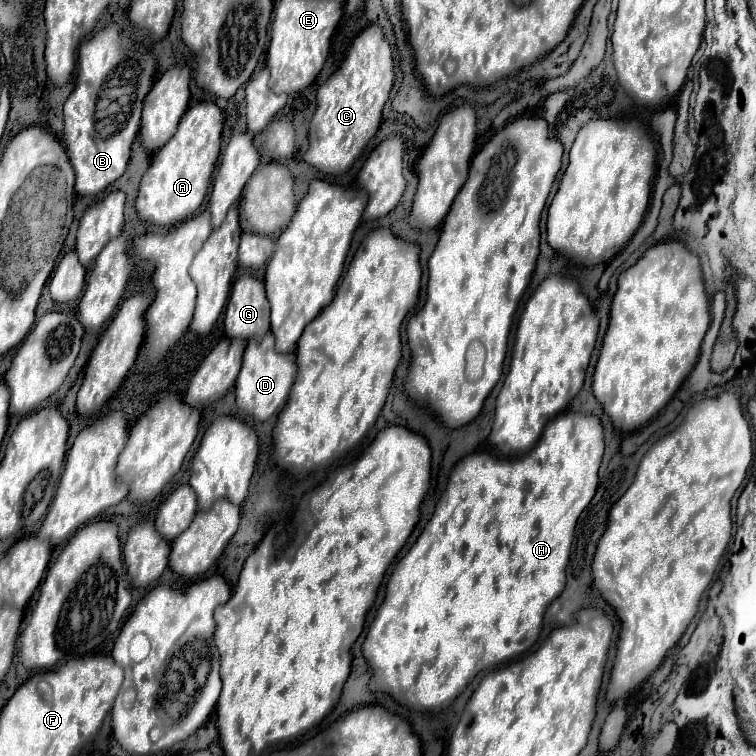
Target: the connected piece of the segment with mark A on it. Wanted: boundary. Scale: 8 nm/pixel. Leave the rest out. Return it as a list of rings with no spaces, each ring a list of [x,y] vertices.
[[[198,102],[186,110],[176,134],[154,154],[150,168],[142,176],[136,198],[136,212],[142,220],[156,226],[174,226],[188,220],[202,206],[220,154],[222,122],[224,114],[214,102]]]

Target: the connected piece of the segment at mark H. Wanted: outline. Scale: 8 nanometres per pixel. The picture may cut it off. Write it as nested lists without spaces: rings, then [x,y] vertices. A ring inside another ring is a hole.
[[[564,412],[558,414],[554,420],[550,420],[550,424],[546,424],[540,440],[536,442],[536,446],[522,454],[520,458],[492,458],[488,454],[472,454],[468,458],[464,458],[450,474],[450,480],[462,480],[464,488],[450,488],[446,486],[444,494],[440,496],[434,516],[430,518],[430,522],[426,524],[426,528],[422,530],[420,538],[416,540],[416,544],[408,550],[408,554],[396,564],[388,586],[386,586],[386,598],[382,602],[382,606],[376,612],[376,618],[366,634],[366,640],[362,644],[362,654],[372,670],[372,680],[370,680],[370,690],[372,692],[388,692],[394,696],[394,699],[405,704],[410,709],[416,711],[441,712],[448,708],[458,694],[466,688],[466,684],[482,670],[502,664],[508,658],[514,658],[522,652],[526,652],[540,636],[542,630],[542,620],[544,620],[544,612],[548,608],[548,604],[564,590],[566,586],[566,566],[568,566],[568,558],[570,558],[570,548],[572,548],[572,540],[574,540],[574,528],[578,522],[578,516],[582,514],[582,510],[590,504],[590,500],[596,494],[598,488],[598,468],[602,462],[602,454],[604,454],[604,436],[602,436],[602,424],[596,416],[588,416],[588,414],[580,414],[580,412]]]

